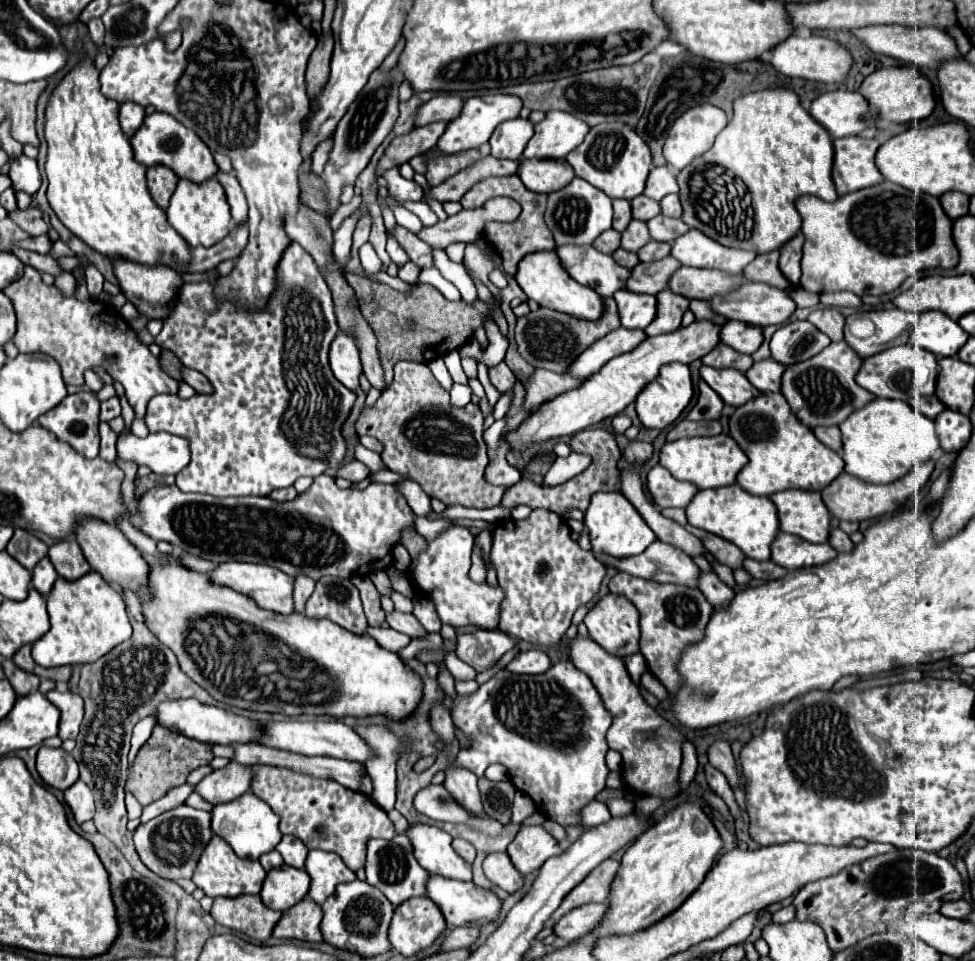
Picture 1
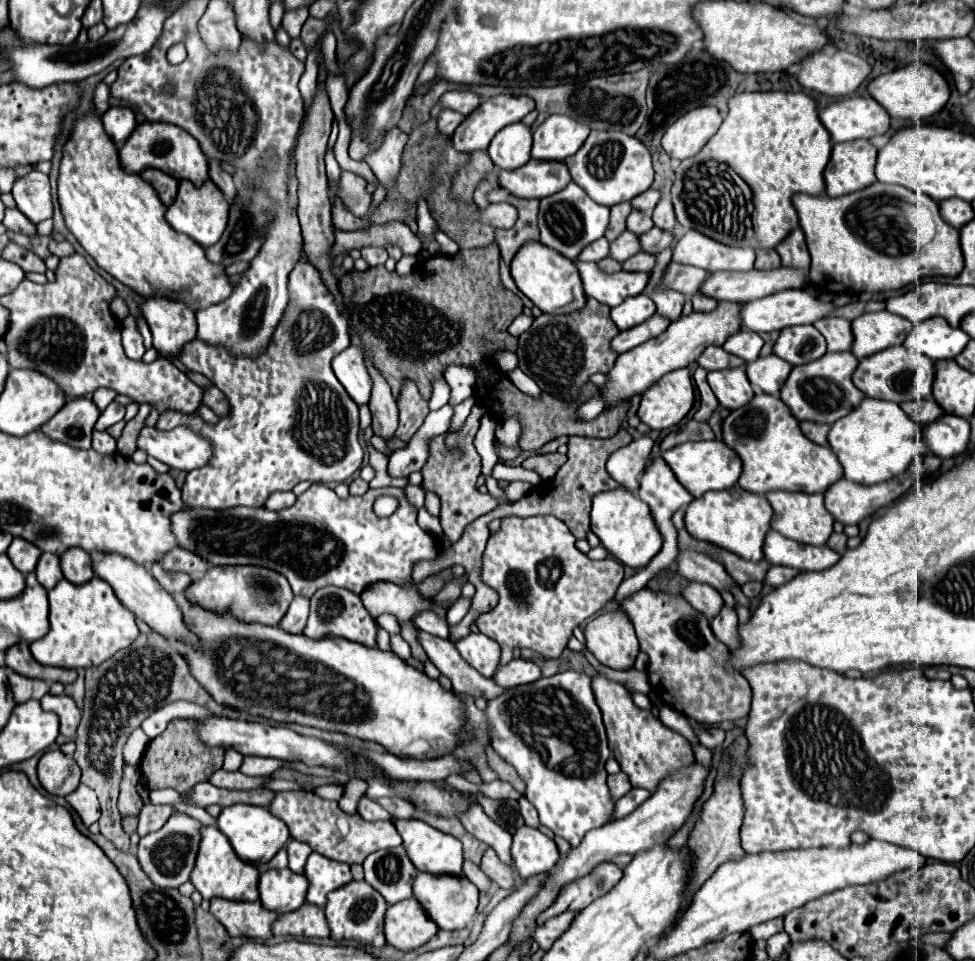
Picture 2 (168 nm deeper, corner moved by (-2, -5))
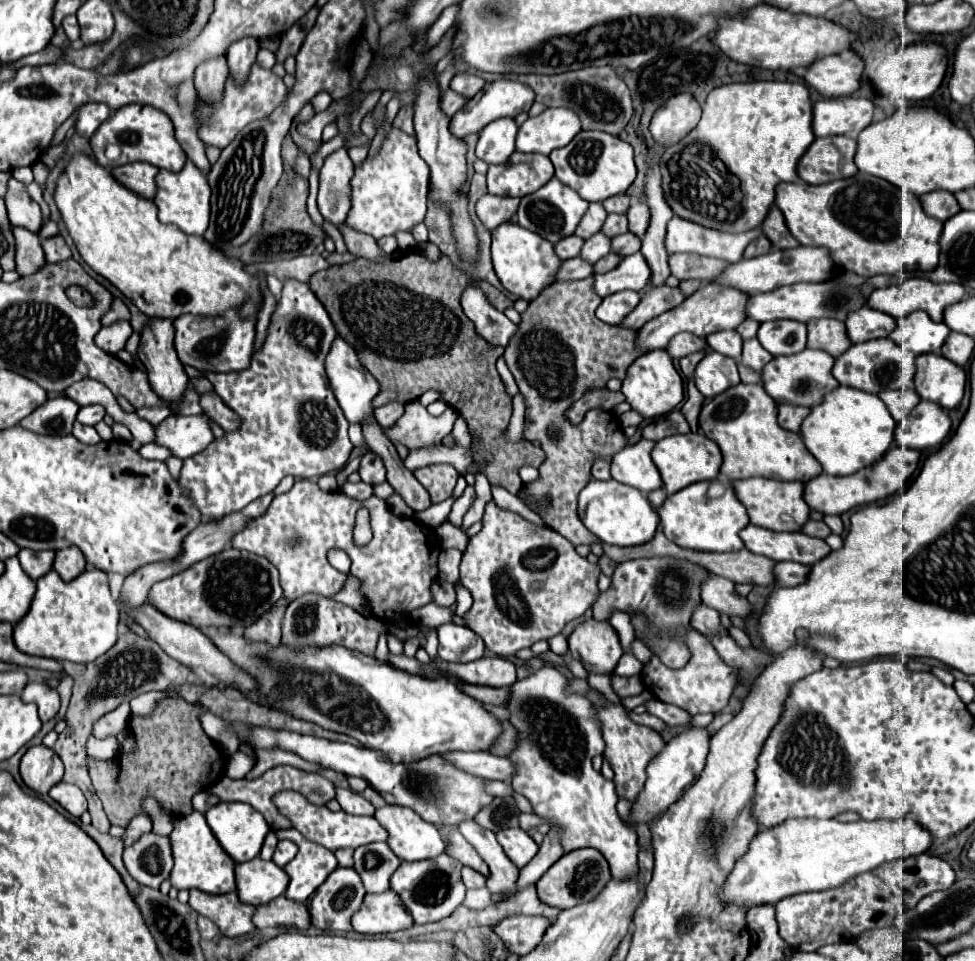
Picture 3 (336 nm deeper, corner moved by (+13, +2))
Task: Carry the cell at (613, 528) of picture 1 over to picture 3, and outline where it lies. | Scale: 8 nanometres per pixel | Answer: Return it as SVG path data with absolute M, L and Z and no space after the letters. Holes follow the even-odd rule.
M591 480L579 494L579 518L585 524L585 528L589 532L593 532L601 542L613 544L613 546L623 546L623 548L649 542L655 536L655 530L657 530L657 524L659 524L659 516L651 508L649 500L637 488L631 488L627 484L619 484L617 480L607 480L607 482Z

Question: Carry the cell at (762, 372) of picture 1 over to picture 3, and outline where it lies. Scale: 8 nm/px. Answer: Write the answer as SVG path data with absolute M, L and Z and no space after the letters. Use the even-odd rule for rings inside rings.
M751 338L751 340L743 342L743 354L741 354L741 364L743 366L761 374L761 370L765 368L765 364L769 360L773 360L773 356L759 344L757 338Z

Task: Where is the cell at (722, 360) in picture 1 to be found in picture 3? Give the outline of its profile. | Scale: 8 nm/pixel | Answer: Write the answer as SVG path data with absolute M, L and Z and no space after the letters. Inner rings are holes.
M683 332L681 336L675 336L669 342L667 352L669 352L671 358L683 358L683 356L689 356L693 352L707 352L707 350L709 350L709 344L707 344L705 338L699 338L699 336Z

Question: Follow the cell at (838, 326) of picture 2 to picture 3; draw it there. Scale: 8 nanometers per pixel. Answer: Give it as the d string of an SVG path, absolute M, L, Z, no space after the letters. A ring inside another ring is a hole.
M833 318L809 320L807 332L807 348L829 352L833 358L841 356L851 346L849 338L845 336L845 324Z

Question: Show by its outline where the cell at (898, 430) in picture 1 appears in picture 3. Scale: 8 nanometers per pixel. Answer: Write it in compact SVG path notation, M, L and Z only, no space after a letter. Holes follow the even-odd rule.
M839 386L833 392L829 392L829 396L825 396L825 400L817 408L811 408L809 418L805 418L805 424L801 426L801 436L803 436L807 450L821 462L823 472L827 472L831 476L849 476L849 474L859 472L861 468L867 468L869 464L875 464L877 460L881 460L881 456L893 444L895 426L897 426L897 422L893 420L891 412L885 408L883 400L879 400L877 394L857 392L849 386Z

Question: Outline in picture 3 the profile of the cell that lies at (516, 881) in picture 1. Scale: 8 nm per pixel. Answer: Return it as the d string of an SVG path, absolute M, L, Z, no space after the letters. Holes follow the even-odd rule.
M453 830L453 832L449 834L449 846L447 846L445 852L447 852L449 856L453 856L455 860L459 860L463 866L469 866L469 868L477 870L479 874L489 876L487 864L481 860L481 856L477 854L477 850L475 850L457 830Z

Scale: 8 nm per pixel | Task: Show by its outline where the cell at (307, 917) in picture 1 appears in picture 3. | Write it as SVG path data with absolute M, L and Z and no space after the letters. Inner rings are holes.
M279 896L277 900L257 908L257 912L253 916L253 924L259 930L267 928L267 926L285 926L285 928L295 928L295 930L307 930L307 928L311 928L311 916L309 916L307 904Z

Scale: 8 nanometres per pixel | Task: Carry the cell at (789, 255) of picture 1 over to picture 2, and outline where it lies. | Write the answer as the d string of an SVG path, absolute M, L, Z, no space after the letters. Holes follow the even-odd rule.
M796 227L784 241L780 241L776 245L776 251L782 257L784 267L798 267L798 269L810 267L810 255L806 249L804 231L800 227Z

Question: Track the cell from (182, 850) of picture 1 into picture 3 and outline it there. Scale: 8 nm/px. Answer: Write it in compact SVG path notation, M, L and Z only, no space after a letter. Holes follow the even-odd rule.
M153 830L143 834L135 844L125 848L123 862L127 872L139 884L159 888L159 884L169 878L173 868L169 836L155 834Z

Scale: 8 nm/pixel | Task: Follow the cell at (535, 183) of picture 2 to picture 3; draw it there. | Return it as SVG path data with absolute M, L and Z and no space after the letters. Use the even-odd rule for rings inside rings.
M533 154L533 160L509 160L501 166L489 166L487 188L489 194L523 198L553 178L553 164L543 154Z

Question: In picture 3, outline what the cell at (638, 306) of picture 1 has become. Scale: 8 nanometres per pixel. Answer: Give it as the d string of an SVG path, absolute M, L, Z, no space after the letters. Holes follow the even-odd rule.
M617 292L613 296L607 296L597 308L597 318L605 324L619 324L625 314L629 314L639 304L639 300L641 296L637 292Z

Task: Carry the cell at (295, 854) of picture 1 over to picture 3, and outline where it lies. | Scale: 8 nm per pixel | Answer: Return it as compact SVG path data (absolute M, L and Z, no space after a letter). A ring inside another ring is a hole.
M279 840L277 850L273 854L273 862L283 868L289 860L295 858L295 854L297 854L297 844L295 842L291 842L291 840Z

